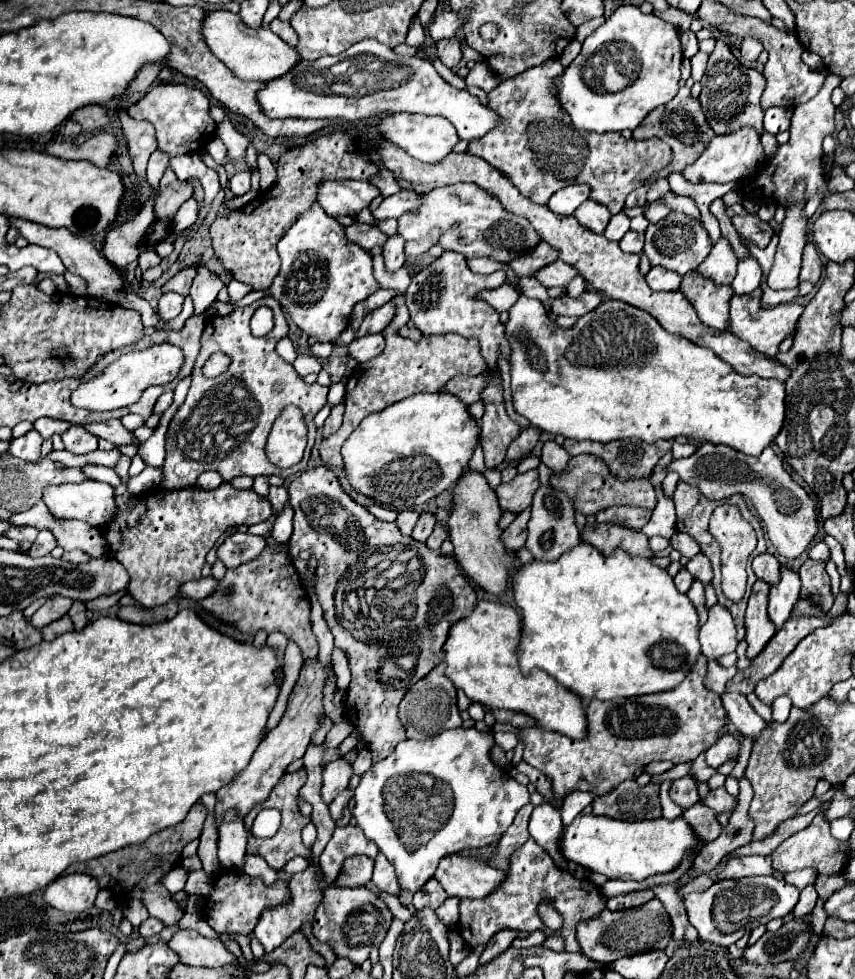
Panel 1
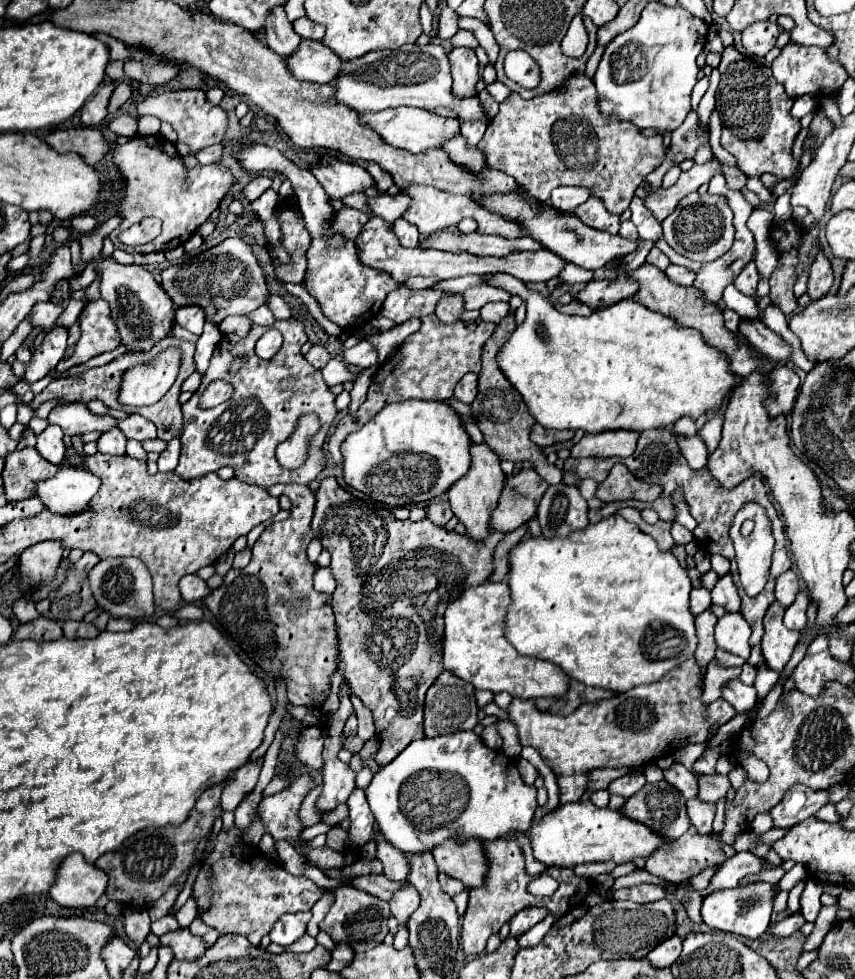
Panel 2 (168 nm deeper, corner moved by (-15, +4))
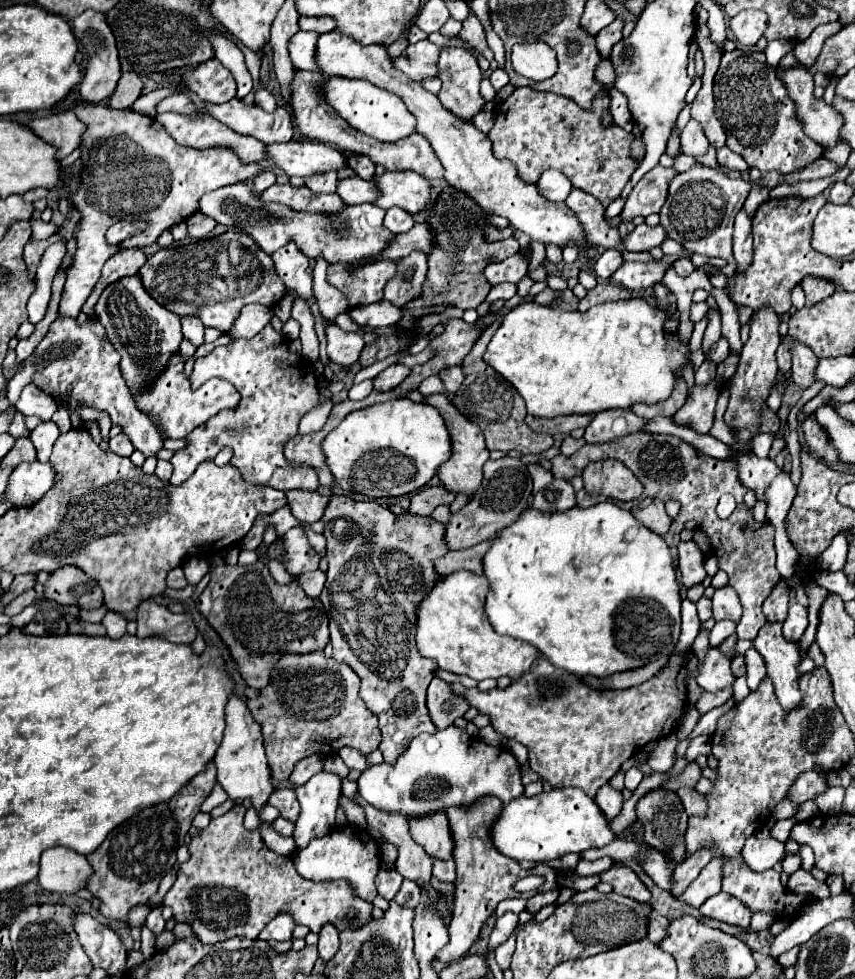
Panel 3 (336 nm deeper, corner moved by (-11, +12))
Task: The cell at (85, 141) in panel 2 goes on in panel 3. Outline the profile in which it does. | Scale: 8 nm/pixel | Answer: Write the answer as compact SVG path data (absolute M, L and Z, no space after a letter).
M65 111L65 113L33 119L27 127L37 137L41 137L43 141L47 141L47 143L51 143L51 145L55 145L59 149L57 151L57 159L63 159L73 149L77 149L79 143L81 143L83 131L87 129L85 123L79 121L73 111Z

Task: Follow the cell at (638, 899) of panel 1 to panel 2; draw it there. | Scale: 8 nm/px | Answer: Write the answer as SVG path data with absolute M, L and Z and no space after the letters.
M649 883L645 885L635 885L629 889L617 889L613 891L613 899L629 899L635 903L651 903L651 901L659 901L667 895L667 891L659 891L659 887L651 887Z

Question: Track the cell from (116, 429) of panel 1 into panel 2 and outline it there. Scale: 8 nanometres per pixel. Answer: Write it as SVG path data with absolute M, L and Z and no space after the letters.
M69 403L69 405L59 405L55 407L47 421L51 425L59 425L65 435L75 435L75 433L87 433L87 431L109 431L111 427L117 425L113 417L107 415L95 415L91 413L83 403Z

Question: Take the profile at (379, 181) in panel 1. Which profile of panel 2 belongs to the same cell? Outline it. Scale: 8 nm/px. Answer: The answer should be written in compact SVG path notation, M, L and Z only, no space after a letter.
M369 163L369 165L367 165L367 171L369 171L369 175L375 179L375 189L377 189L379 193L385 193L385 191L393 185L391 175L389 175L387 171L383 171L377 163Z

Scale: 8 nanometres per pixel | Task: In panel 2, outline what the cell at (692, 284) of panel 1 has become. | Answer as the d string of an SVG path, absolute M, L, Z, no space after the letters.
M753 319L753 321L741 321L739 329L749 339L749 343L757 351L761 351L763 355L767 355L773 363L789 363L791 361L793 347L789 343L785 343L781 335L773 333L771 329L767 329L757 319Z

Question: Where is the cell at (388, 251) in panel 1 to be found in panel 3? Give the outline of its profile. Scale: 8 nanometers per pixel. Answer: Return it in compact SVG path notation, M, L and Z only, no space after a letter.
M391 207L391 209L387 211L387 215L385 215L385 227L387 227L389 231L393 231L395 235L409 231L413 225L415 225L413 217L411 217L407 211L399 209L399 207Z

